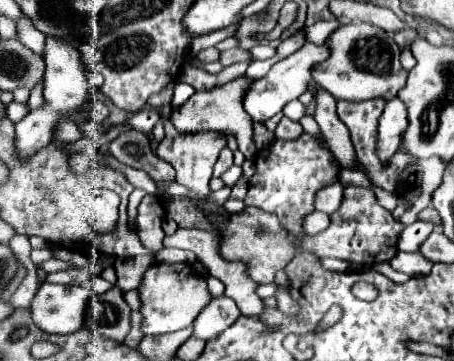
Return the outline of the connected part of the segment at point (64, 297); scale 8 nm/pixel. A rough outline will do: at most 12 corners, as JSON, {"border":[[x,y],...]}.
{"border":[[42,282],[34,324],[48,334],[82,328],[92,292]]}

